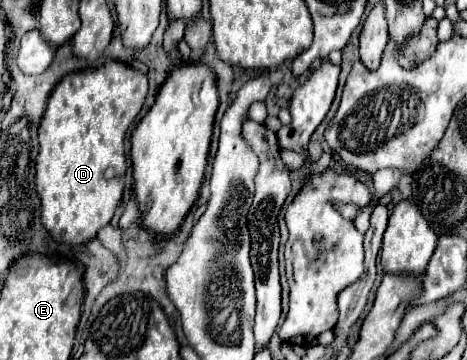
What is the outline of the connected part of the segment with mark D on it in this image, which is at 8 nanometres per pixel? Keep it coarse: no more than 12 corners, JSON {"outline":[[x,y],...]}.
{"outline":[[66,74],[38,128],[36,188],[56,242],[112,220],[146,76]]}

